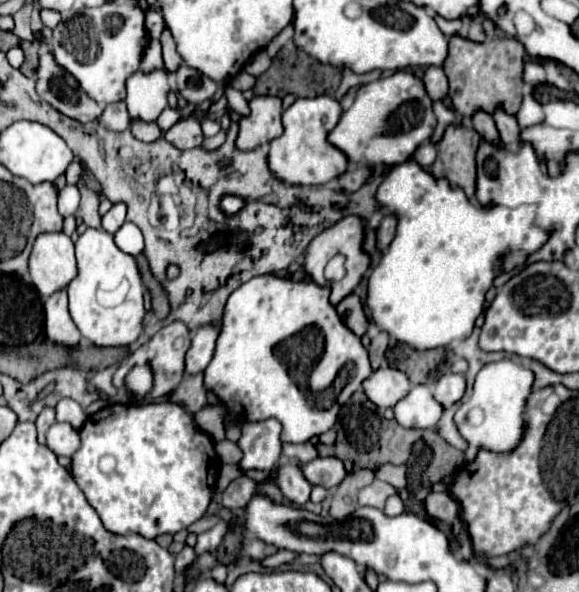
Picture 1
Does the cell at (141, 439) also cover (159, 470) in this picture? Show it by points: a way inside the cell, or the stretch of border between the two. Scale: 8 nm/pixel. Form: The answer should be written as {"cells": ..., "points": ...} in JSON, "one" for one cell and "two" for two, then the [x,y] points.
{"cells":"one","points":[[154,461]]}

